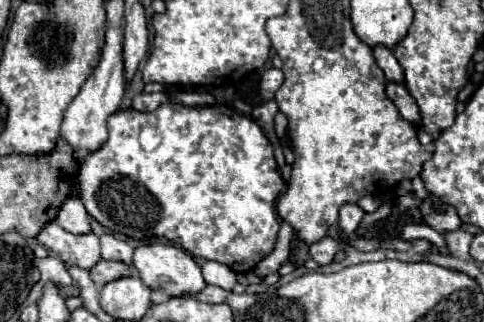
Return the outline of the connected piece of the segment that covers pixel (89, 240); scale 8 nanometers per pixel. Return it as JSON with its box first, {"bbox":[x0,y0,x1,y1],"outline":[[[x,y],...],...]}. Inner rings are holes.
{"bbox":[37,222,101,270],"outline":[[[49,222],[41,230],[37,240],[39,244],[53,250],[65,262],[65,266],[77,266],[83,270],[91,270],[101,260],[99,238],[93,232],[75,236],[75,234],[65,232],[55,222]]]}

